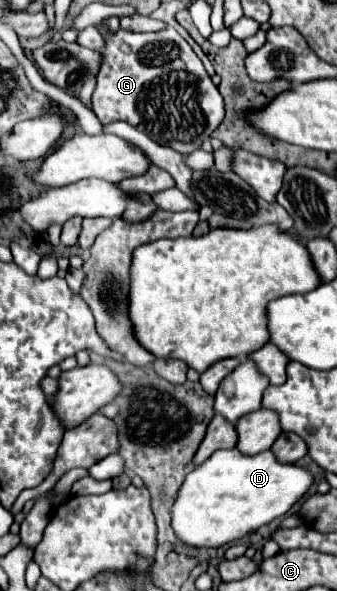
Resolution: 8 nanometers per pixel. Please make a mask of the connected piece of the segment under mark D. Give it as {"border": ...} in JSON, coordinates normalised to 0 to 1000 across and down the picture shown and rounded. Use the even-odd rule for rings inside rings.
{"border":[[[709,760],[638,763],[602,787],[567,797],[537,821],[531,841],[513,854],[513,895],[531,912],[573,926],[656,926],[668,919],[703,915],[810,878],[846,871],[929,821],[929,800],[869,783],[822,780],[810,763],[780,763],[763,770],[721,770]]]}

